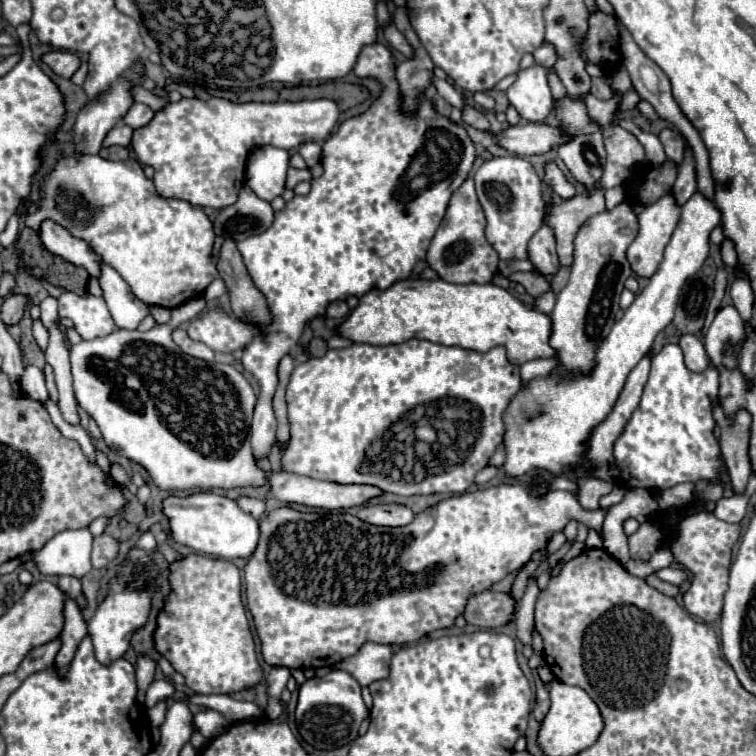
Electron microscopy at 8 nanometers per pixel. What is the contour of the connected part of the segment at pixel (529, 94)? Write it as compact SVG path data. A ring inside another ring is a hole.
M531 65L517 73L515 83L505 91L511 105L527 121L539 123L553 109L553 95L547 83L551 69L543 65Z

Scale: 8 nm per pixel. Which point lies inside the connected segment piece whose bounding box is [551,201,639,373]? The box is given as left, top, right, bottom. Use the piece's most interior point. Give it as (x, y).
(585, 311)

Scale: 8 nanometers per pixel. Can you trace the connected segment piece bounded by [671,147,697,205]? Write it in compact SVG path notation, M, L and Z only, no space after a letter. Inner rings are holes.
M687 147L685 149L685 159L677 165L677 179L673 183L673 195L679 205L683 205L693 193L697 191L697 181L695 181L695 161L693 161L693 151Z

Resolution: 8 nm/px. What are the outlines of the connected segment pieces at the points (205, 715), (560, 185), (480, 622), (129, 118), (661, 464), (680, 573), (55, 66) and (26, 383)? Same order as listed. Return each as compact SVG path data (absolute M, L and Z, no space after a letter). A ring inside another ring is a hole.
M205 709L205 711L195 713L193 723L195 723L197 731L199 731L203 737L207 737L207 739L215 737L217 733L221 733L221 731L225 731L225 729L229 727L227 719L225 719L221 713L213 711L213 709Z
M555 161L545 163L545 183L551 193L561 199L571 199L575 195L575 185L565 177L565 173L555 165Z
M491 589L481 591L469 597L463 617L469 625L483 629L509 625L515 617L515 599L509 593L499 593Z
M133 103L133 107L129 109L129 113L123 117L123 123L129 125L129 127L133 127L133 129L141 129L141 127L145 127L145 125L151 123L153 115L155 113L147 105Z
M665 345L651 361L649 381L643 389L641 401L627 421L623 433L613 443L615 467L621 471L615 479L621 487L643 487L643 489L669 489L677 483L695 483L705 479L709 483L725 483L729 485L729 473L725 463L721 461L721 447L715 437L715 419L713 419L713 403L719 403L719 369L709 367L701 373L693 373L683 363L683 351L679 345Z
M665 567L665 569L655 571L655 575L673 585L683 585L689 579L689 573L683 567Z
M51 51L47 55L43 55L43 61L51 67L51 71L59 77L71 79L73 73L79 69L79 57L75 53L69 51Z
M27 367L25 377L23 377L23 393L29 399L35 399L39 403L45 403L45 387L41 385L41 369L37 367Z

